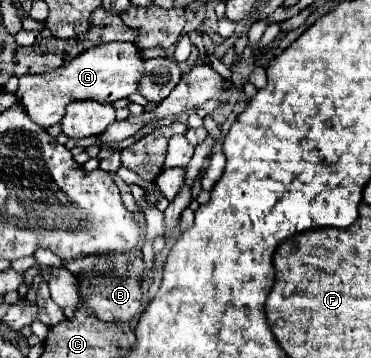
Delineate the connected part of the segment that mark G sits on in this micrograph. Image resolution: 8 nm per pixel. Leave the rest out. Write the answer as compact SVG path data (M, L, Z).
M109 42L93 46L69 64L47 72L45 76L21 76L17 98L29 112L31 120L43 128L49 128L61 122L65 108L73 100L97 100L103 104L111 104L119 98L127 98L129 94L139 90L141 76L145 74L145 58L137 52L137 46L131 42Z

